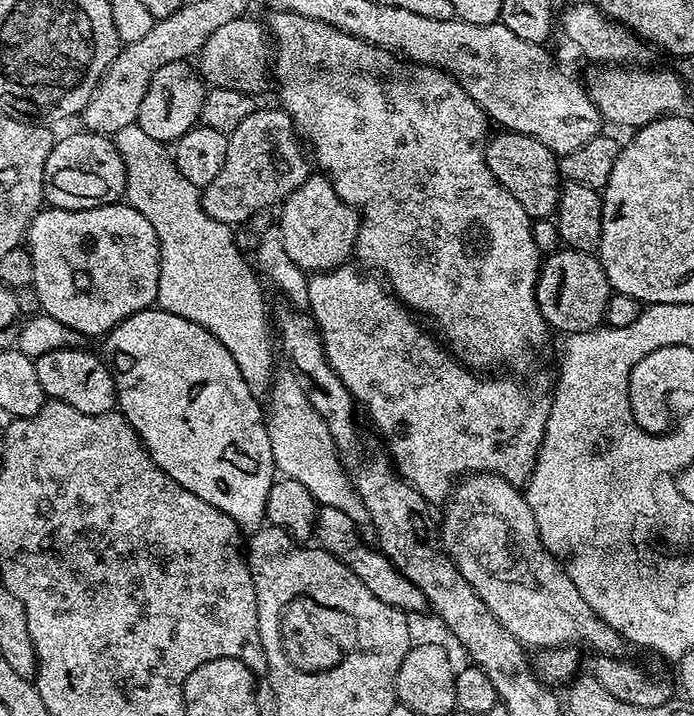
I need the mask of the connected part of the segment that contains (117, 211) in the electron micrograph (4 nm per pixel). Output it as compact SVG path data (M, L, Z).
M127 202L103 204L101 208L83 208L77 212L45 207L30 222L26 244L32 253L32 284L38 290L43 315L62 322L62 326L70 326L70 330L80 332L86 338L103 337L127 316L156 304L160 273L158 234L154 234L154 226Z

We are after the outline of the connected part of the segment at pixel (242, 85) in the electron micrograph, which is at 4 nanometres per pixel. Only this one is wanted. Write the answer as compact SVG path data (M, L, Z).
M241 18L234 22L226 22L219 30L214 30L210 38L200 47L198 53L198 71L205 81L214 88L233 88L239 92L257 94L270 84L270 36L265 25L256 20Z

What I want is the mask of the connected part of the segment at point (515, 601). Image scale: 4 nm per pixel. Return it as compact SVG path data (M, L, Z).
M489 472L469 474L455 485L446 507L448 509L444 512L444 521L441 523L439 521L438 524L438 535L441 544L444 545L444 551L448 553L448 556L454 562L454 566L458 566L462 578L466 578L466 582L470 582L470 586L474 586L478 598L482 598L482 602L486 602L486 606L494 614L494 618L498 618L501 626L506 630L510 630L510 634L514 634L514 638L518 638L521 644L527 646L529 649L536 648L535 650L563 648L565 646L583 646L585 649L587 649L586 647L593 648L593 653L601 656L620 656L623 653L623 648L626 648L624 637L618 634L618 630L610 627L601 616L597 616L596 611L586 602L586 598L582 598L582 594L578 594L578 586L574 586L574 582L568 577L568 571L546 550L546 546L538 534L538 526L534 522L534 514L526 502L523 491L517 485L506 482L506 478L495 476Z

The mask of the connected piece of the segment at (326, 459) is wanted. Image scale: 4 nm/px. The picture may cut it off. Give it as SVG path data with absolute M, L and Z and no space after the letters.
M291 370L277 371L270 381L270 391L267 396L266 423L275 471L281 477L294 482L302 482L302 486L306 486L306 490L310 490L310 494L316 499L317 505L326 508L341 507L342 501L336 496L355 497L356 487L352 485L352 477L345 472L344 466L340 462L340 453L336 451L336 443L322 418L322 414L318 414L318 410L314 410L314 406L310 406L310 398L304 392L300 377Z

